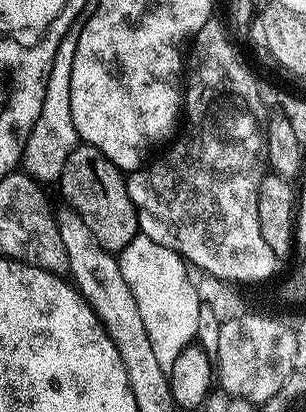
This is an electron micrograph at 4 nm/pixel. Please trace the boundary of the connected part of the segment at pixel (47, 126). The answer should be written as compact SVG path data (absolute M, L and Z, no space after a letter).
M75 22L64 38L56 46L56 58L52 58L52 70L48 74L48 86L44 90L44 106L40 106L40 118L36 118L36 126L32 126L32 134L28 134L28 142L22 151L21 171L28 176L61 177L64 162L68 162L68 154L78 147L80 137L72 122L72 58L76 58L76 42L82 33L82 24Z

